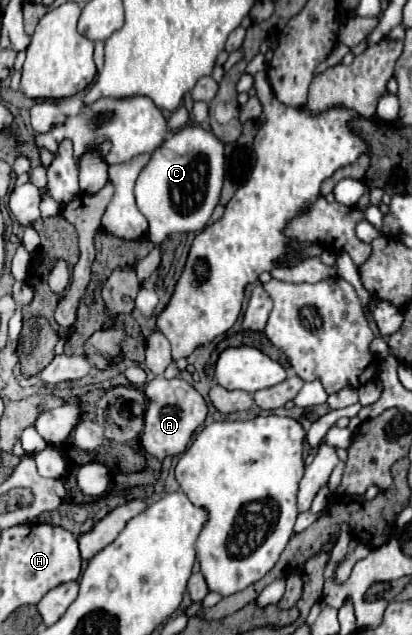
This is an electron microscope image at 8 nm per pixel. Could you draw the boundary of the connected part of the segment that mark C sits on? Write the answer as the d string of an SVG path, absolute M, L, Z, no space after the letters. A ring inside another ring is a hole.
M185 126L179 132L171 134L151 156L149 164L143 168L143 172L137 178L135 186L135 198L137 206L143 212L143 216L149 220L149 240L153 244L161 244L167 236L179 232L201 232L211 214L213 208L219 202L221 186L223 186L223 174L225 174L225 156L223 156L223 144L201 126Z

